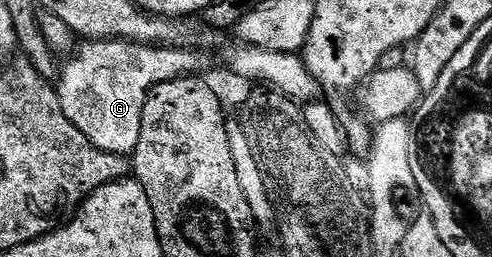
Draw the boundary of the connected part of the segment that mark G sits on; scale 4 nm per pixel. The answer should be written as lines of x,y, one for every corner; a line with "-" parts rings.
122,39
85,44
84,52
82,47
79,54
72,57
77,59
69,58
65,67
63,64
62,78
58,83
60,104
66,117
74,121
77,129
94,146
115,155
127,156
135,152
142,133
142,109
153,87
195,76
204,67
204,55
200,49
125,43

